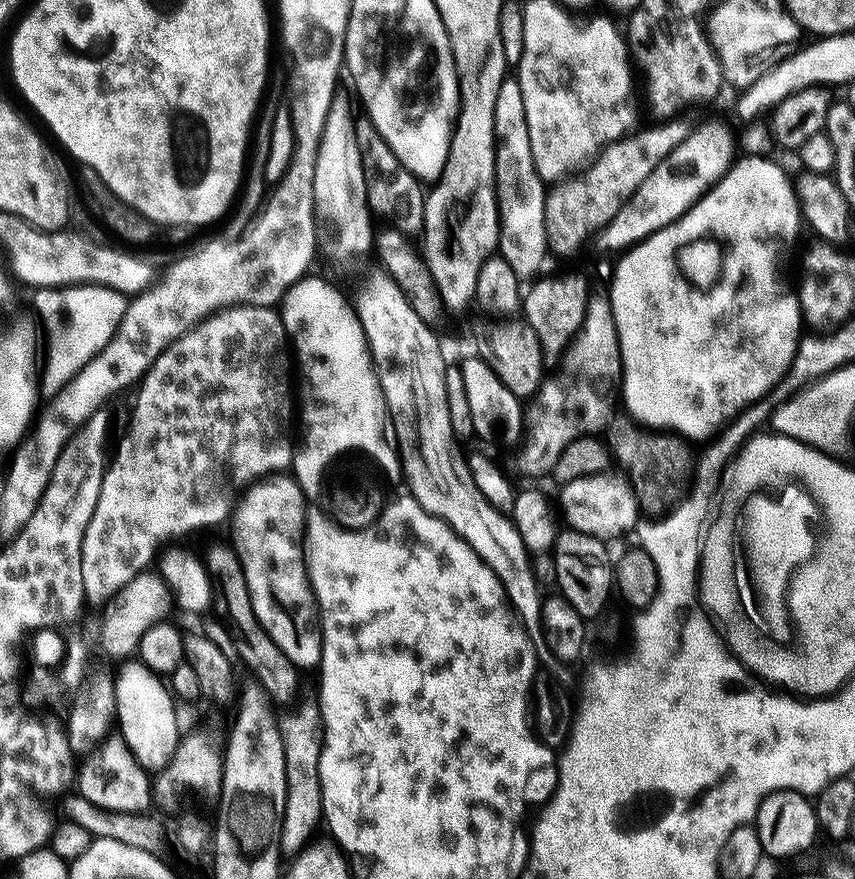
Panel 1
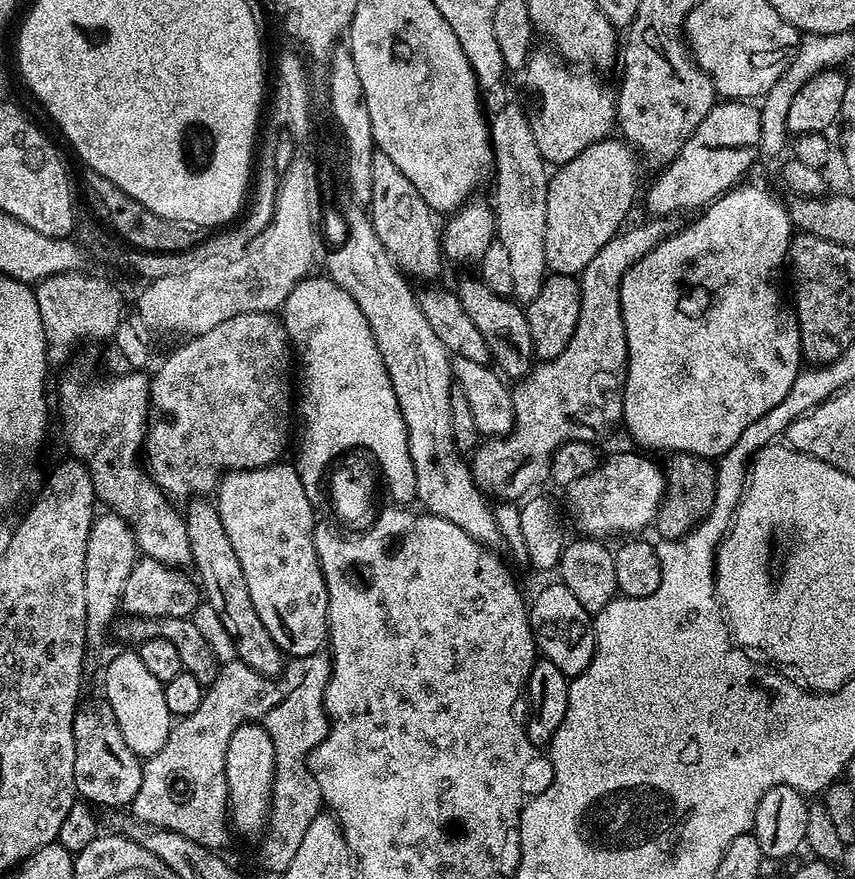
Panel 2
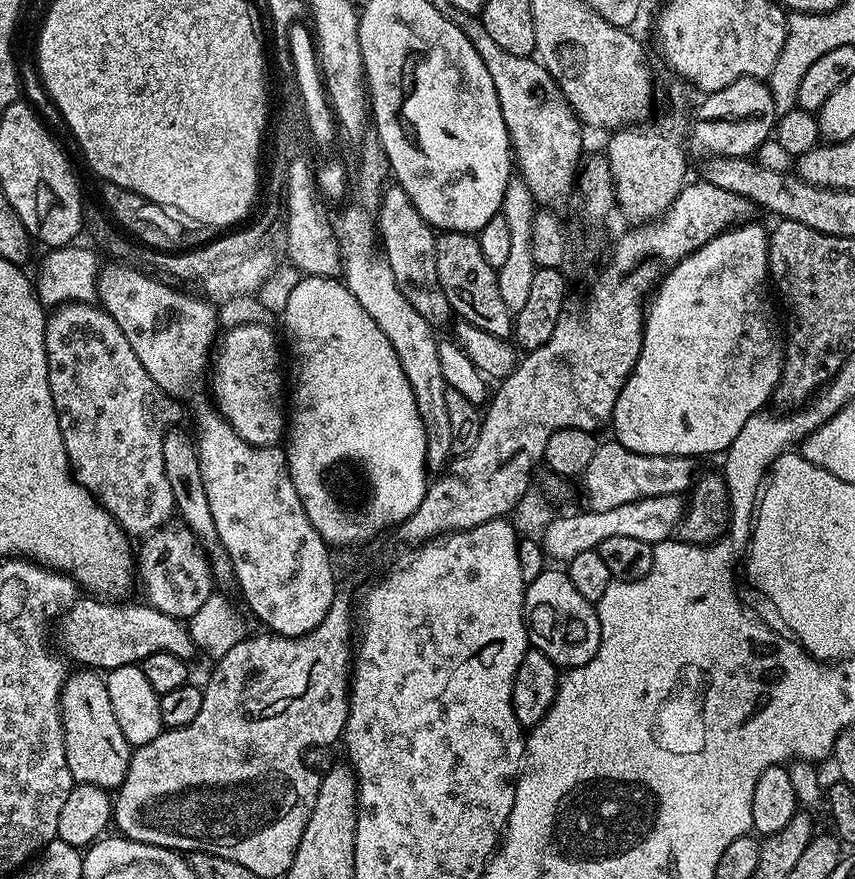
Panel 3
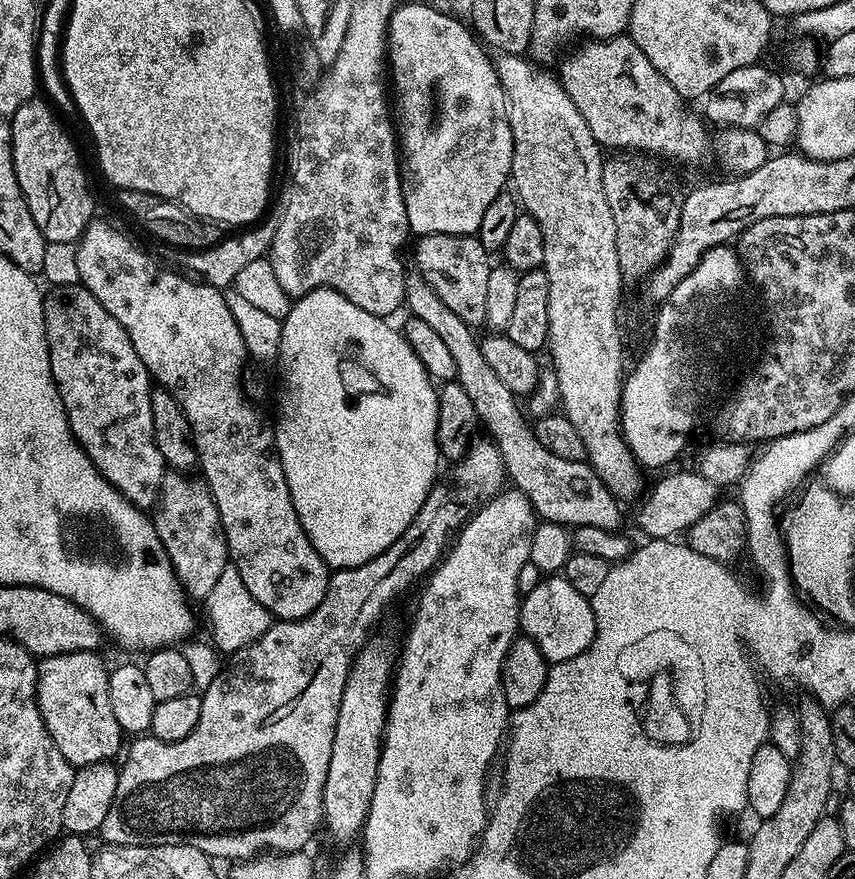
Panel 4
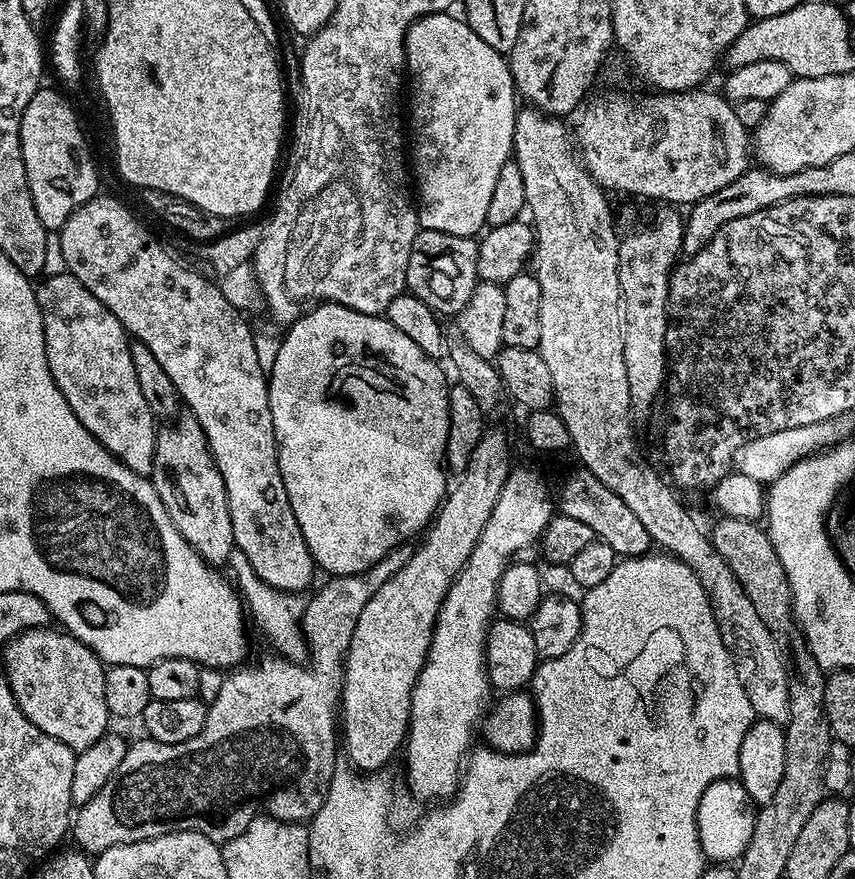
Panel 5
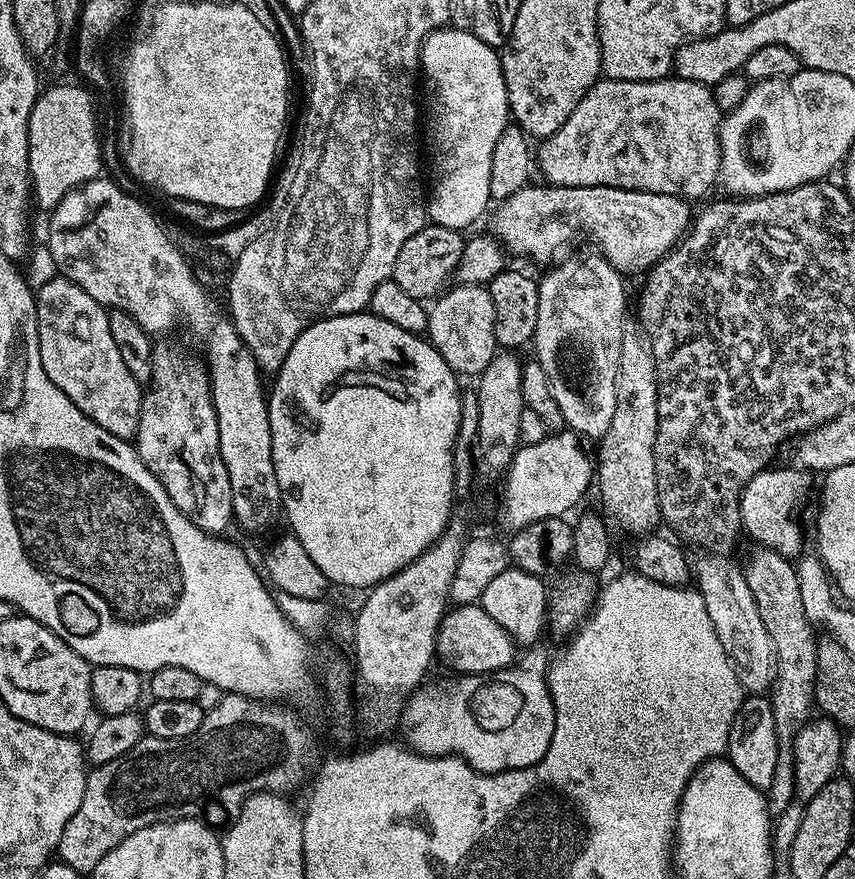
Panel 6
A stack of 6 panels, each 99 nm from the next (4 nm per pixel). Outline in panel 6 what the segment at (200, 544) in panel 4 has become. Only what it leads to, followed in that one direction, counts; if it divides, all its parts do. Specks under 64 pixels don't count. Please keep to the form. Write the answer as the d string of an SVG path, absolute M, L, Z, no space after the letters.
M155 357L152 379L140 402L134 447L183 516L203 532L227 533L234 520L230 480L220 457L218 418L203 363L184 364L179 372L170 357Z

